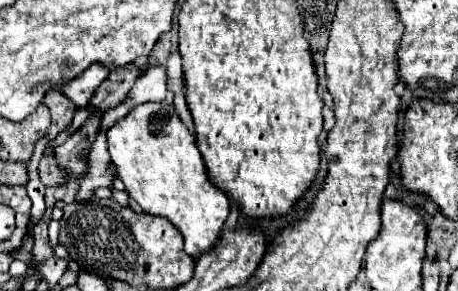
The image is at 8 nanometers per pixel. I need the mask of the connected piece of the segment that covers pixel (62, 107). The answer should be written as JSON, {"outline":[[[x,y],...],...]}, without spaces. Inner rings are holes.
{"outline":[[[51,89],[47,91],[47,95],[43,97],[43,103],[49,107],[51,111],[51,127],[49,127],[49,139],[55,139],[61,131],[65,131],[71,121],[73,115],[77,111],[77,107],[73,105],[73,101],[69,101],[61,91]]]}

